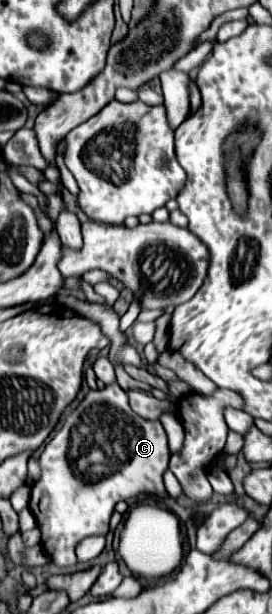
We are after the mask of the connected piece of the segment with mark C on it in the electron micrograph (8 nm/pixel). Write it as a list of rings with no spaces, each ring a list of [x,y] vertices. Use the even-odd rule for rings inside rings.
[[[105,385],[103,389],[89,391],[83,403],[63,419],[63,427],[45,445],[41,461],[41,479],[31,487],[29,509],[37,519],[41,531],[41,545],[51,561],[59,567],[71,567],[77,563],[75,545],[92,535],[106,535],[109,519],[115,505],[121,499],[133,499],[141,493],[151,493],[159,497],[169,497],[163,483],[163,473],[169,467],[171,451],[167,443],[167,433],[161,421],[149,421],[139,417],[131,407],[127,393],[117,385]]]

